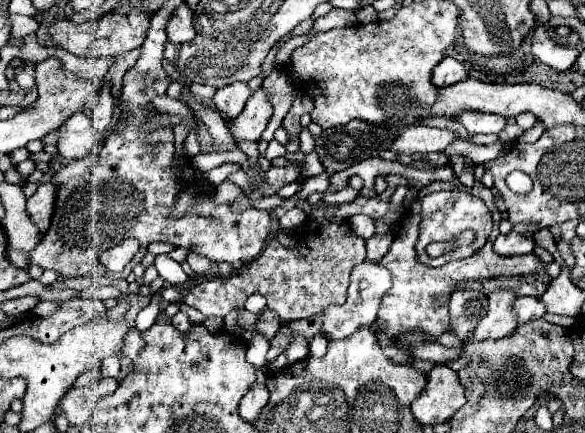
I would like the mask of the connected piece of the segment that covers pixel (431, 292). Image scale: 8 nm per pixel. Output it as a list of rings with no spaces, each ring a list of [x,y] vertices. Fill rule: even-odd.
[[[475,182],[473,188],[467,188],[471,196],[477,196],[481,198],[491,216],[493,216],[493,230],[491,230],[491,238],[487,240],[487,244],[477,250],[471,258],[463,258],[463,260],[455,260],[455,262],[447,262],[439,268],[429,268],[429,266],[423,266],[415,260],[415,242],[417,242],[417,236],[419,236],[419,220],[421,220],[421,214],[419,214],[419,202],[421,200],[415,200],[411,204],[411,208],[407,210],[407,214],[403,216],[401,220],[401,232],[395,236],[393,244],[389,246],[389,252],[381,258],[381,264],[385,268],[391,270],[393,274],[393,286],[391,286],[391,292],[387,292],[387,296],[383,296],[381,300],[381,308],[379,308],[379,314],[377,314],[377,322],[379,326],[385,330],[385,334],[389,338],[395,338],[399,332],[405,332],[405,330],[423,330],[427,334],[433,334],[433,336],[439,336],[447,330],[447,300],[449,300],[449,294],[463,282],[467,280],[489,280],[489,278],[495,278],[495,276],[517,276],[517,274],[537,274],[539,270],[545,270],[549,278],[557,278],[561,268],[557,262],[551,262],[551,264],[543,264],[537,260],[537,256],[533,254],[525,254],[525,256],[515,256],[515,258],[503,258],[503,256],[497,256],[493,252],[493,240],[500,234],[499,225],[501,222],[501,214],[497,212],[495,204],[493,204],[493,194],[489,188],[485,188],[481,182]],[[433,296],[443,296],[445,302],[441,308],[433,308]]]

